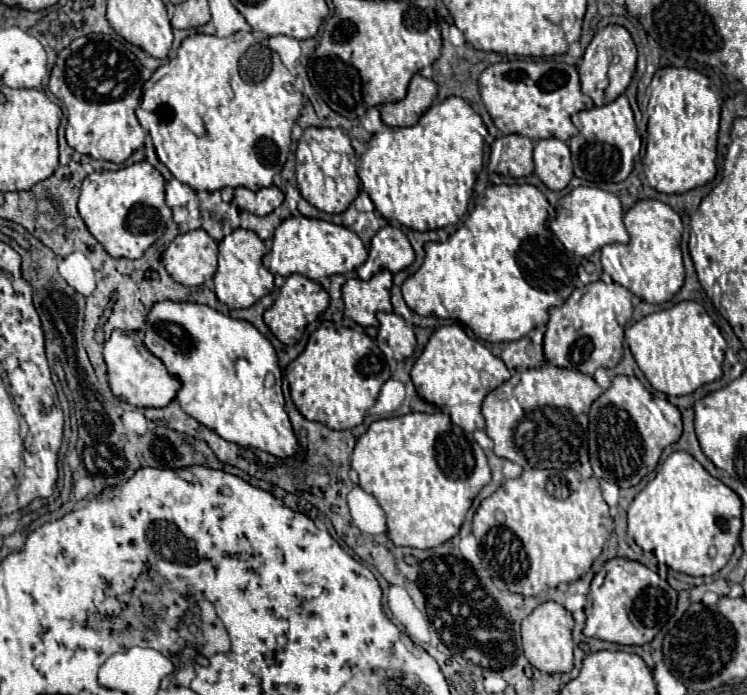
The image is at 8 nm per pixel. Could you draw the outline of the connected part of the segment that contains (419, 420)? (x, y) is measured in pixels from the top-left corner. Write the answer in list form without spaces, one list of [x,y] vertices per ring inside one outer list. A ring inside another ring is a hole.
[[[407,413],[407,415],[401,415],[401,417],[389,417],[389,419],[377,419],[369,425],[369,429],[357,439],[357,445],[355,445],[355,451],[353,451],[353,457],[351,457],[351,467],[359,473],[359,485],[369,491],[377,503],[381,505],[381,509],[385,511],[385,517],[387,517],[387,537],[395,543],[395,545],[405,545],[405,547],[415,547],[415,549],[431,549],[431,547],[439,547],[441,543],[449,541],[451,537],[455,537],[465,521],[465,515],[473,503],[473,497],[491,481],[491,469],[489,469],[489,463],[487,463],[487,457],[483,453],[483,449],[479,447],[479,443],[473,439],[473,433],[467,433],[463,431],[461,427],[453,425],[449,415],[447,413]]]

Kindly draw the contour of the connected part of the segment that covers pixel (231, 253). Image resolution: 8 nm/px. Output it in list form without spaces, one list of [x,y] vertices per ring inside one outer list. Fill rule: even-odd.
[[[235,229],[219,243],[219,267],[213,277],[215,281],[215,293],[217,299],[231,309],[243,309],[251,307],[255,301],[259,301],[263,295],[273,291],[273,275],[263,265],[263,255],[267,253],[265,243],[247,229]]]

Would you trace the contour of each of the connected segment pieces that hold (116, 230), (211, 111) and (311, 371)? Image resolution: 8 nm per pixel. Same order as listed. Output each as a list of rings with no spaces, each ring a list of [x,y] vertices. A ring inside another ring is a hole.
[[[147,161],[133,163],[119,171],[95,171],[83,179],[79,215],[91,235],[111,257],[139,259],[165,231],[171,209],[165,205],[165,181]]]
[[[239,31],[239,33],[233,33],[231,37],[223,37],[219,39],[217,35],[205,35],[205,33],[193,33],[189,35],[181,47],[177,49],[175,57],[169,59],[169,63],[161,65],[149,81],[145,81],[143,85],[143,97],[141,97],[141,103],[137,107],[137,115],[139,115],[139,123],[145,131],[149,131],[153,143],[153,151],[157,155],[157,159],[171,171],[171,175],[175,179],[179,179],[181,183],[185,185],[191,185],[195,191],[219,191],[223,187],[249,187],[251,191],[257,191],[261,187],[269,187],[273,183],[273,177],[281,171],[281,167],[285,165],[287,161],[287,155],[289,155],[289,145],[291,145],[291,129],[301,113],[301,107],[304,106],[305,99],[302,93],[295,90],[290,84],[295,81],[295,77],[287,71],[287,67],[281,63],[279,55],[275,51],[271,51],[265,41],[255,35],[255,33],[245,33],[245,31]]]
[[[323,321],[309,337],[305,351],[287,367],[285,375],[291,385],[291,399],[303,417],[333,431],[343,431],[363,423],[367,409],[375,403],[391,371],[383,351],[369,335]]]

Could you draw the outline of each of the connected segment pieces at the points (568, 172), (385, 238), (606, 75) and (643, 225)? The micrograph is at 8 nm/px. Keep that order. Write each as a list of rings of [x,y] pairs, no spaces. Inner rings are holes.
[[[551,137],[535,141],[533,147],[535,174],[551,191],[561,191],[569,185],[573,177],[573,163],[569,147]]]
[[[385,225],[373,235],[369,259],[357,269],[357,275],[359,279],[367,281],[373,273],[381,269],[389,269],[391,273],[397,273],[409,267],[413,259],[415,259],[415,253],[407,235],[399,227]]]
[[[607,25],[601,31],[595,33],[593,41],[585,49],[582,62],[578,67],[581,91],[593,99],[595,105],[605,105],[617,99],[627,85],[631,83],[631,77],[635,73],[637,62],[637,48],[629,31],[621,25]]]
[[[645,199],[637,201],[623,215],[629,243],[621,247],[603,247],[601,249],[601,265],[611,279],[623,287],[627,287],[633,295],[649,303],[665,303],[669,301],[681,287],[685,279],[683,259],[681,259],[681,233],[683,223],[681,217],[661,201]]]

